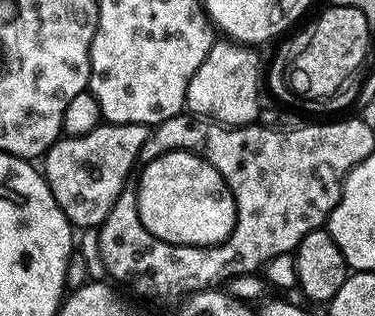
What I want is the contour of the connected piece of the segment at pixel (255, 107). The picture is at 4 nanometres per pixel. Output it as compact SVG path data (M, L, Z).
M234 40L214 41L211 52L207 52L195 76L191 76L191 84L187 84L185 110L198 118L211 118L222 126L247 126L256 123L263 109L263 101L261 102L261 58L253 50L256 49L252 45Z

